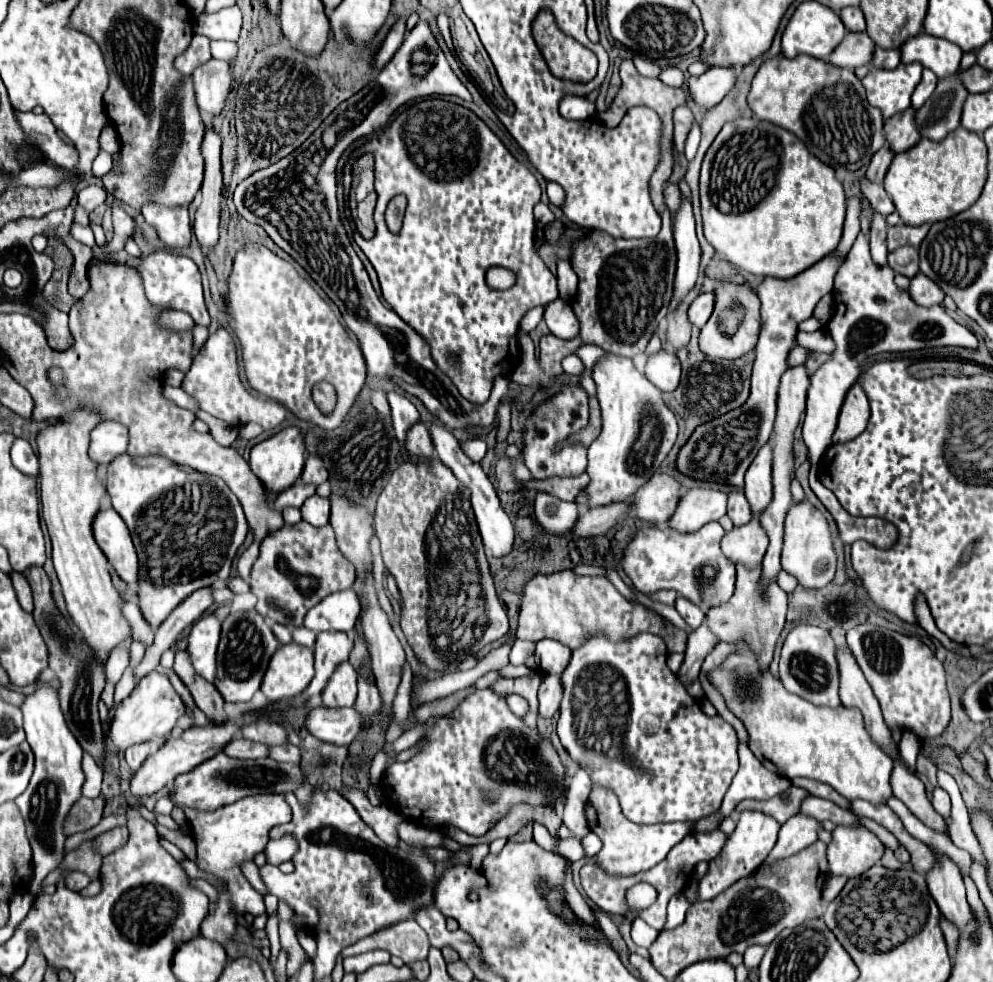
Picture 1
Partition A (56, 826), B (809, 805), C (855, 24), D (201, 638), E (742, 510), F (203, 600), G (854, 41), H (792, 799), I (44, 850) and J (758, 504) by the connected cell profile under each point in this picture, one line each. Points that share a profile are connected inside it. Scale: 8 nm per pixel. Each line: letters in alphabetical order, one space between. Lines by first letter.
A I
B
C
D
E
F
G
H
J

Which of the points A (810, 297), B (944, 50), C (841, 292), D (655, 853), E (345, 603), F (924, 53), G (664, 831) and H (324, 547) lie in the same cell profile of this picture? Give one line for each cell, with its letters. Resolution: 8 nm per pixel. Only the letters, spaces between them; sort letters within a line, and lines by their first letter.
A
B F
C
D G
E
H

